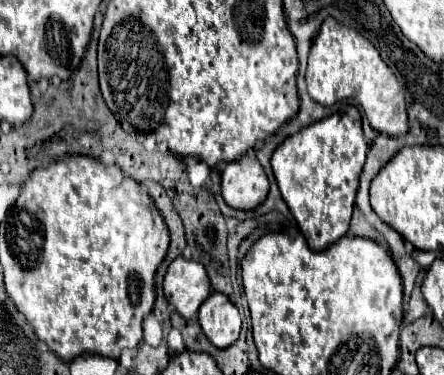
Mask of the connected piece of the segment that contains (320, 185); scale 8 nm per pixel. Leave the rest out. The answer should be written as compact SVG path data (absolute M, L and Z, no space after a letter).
M343 107L331 117L301 129L275 149L271 167L279 191L311 249L321 251L347 233L365 155L367 143L361 131L361 115L355 107Z

